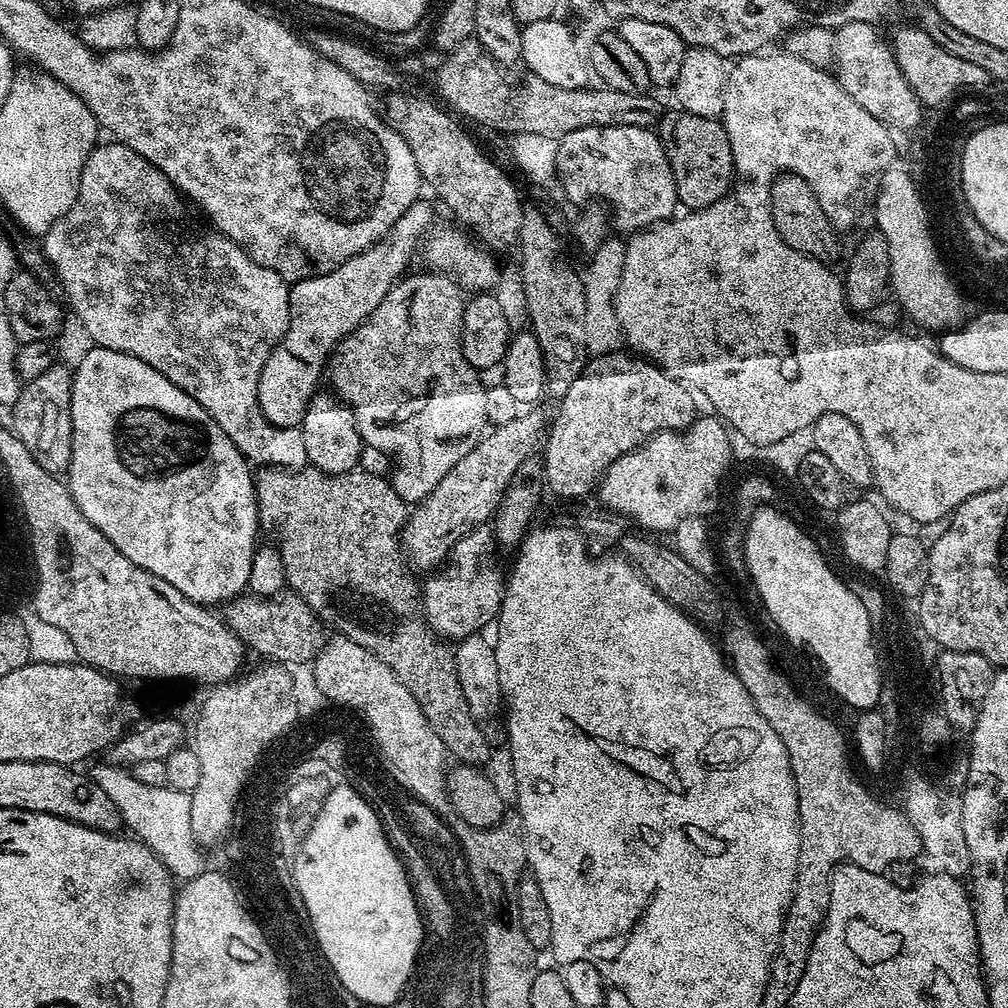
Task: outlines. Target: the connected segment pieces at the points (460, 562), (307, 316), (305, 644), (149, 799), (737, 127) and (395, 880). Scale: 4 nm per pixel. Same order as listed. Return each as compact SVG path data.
M481 526L470 530L470 534L463 536L452 548L452 554L446 563L428 581L422 584L422 615L429 628L437 636L448 642L459 642L468 636L475 636L485 631L488 623L499 617L500 607L504 601L504 589L506 587L505 569L500 569L500 560L496 557L498 545L493 529Z
M417 198L377 244L370 245L366 251L359 252L326 274L297 280L291 285L288 328L272 348L258 378L260 409L274 426L294 428L304 420L308 404L321 387L332 351L342 338L349 336L370 314L374 314L374 310L378 310L382 298L386 298L396 281L409 271L408 263L415 252L417 255L418 245L429 235L431 224L431 206L424 198Z
M291 590L263 598L241 594L223 605L222 619L244 645L251 651L253 648L258 655L264 656L260 658L268 662L284 665L286 662L315 660L326 643L325 625L320 617L297 592Z
M101 762L96 769L91 769L90 775L94 783L102 786L110 802L114 802L114 806L120 812L123 827L129 828L127 831L135 839L147 845L163 861L177 881L193 880L205 871L205 853L196 842L190 816L186 816L186 806L190 806L190 802L184 800L189 793L168 786L146 786L145 783L138 782L138 778L134 778L134 774L127 767L107 762Z
M777 50L773 56L764 55L768 54L739 57L728 70L728 81L724 87L722 123L730 138L730 150L734 154L734 160L788 160L788 164L792 164L792 173L802 177L814 190L814 194L818 198L818 206L822 206L822 211L825 212L826 218L830 218L833 226L837 230L854 227L856 219L860 216L860 207L864 204L864 183L872 175L875 177L877 174L883 173L897 159L896 144L892 141L893 133L882 122L878 122L878 118L866 114L866 110L862 110L862 106L858 106L858 102L854 102L854 98L850 98L850 94L846 94L846 90L842 90L842 86L831 71L810 66L810 62L802 62L802 58L794 58L789 52L783 50Z
M339 782L333 788L329 787L324 798L324 812L320 812L322 819L316 822L316 827L310 834L307 845L302 850L300 862L296 864L296 875L299 879L297 886L303 896L304 909L308 911L308 920L318 933L320 941L324 943L324 952L332 960L334 971L340 973L342 986L350 987L359 996L367 997L369 1000L379 1002L379 1004L384 1004L387 1003L390 994L395 994L404 985L406 966L412 965L414 942L420 940L420 924L414 922L414 913L412 913L411 905L404 898L402 883L406 876L401 869L400 859L386 835L385 827L378 821L377 809L371 807L373 805L369 801L365 800L351 785L345 782Z

